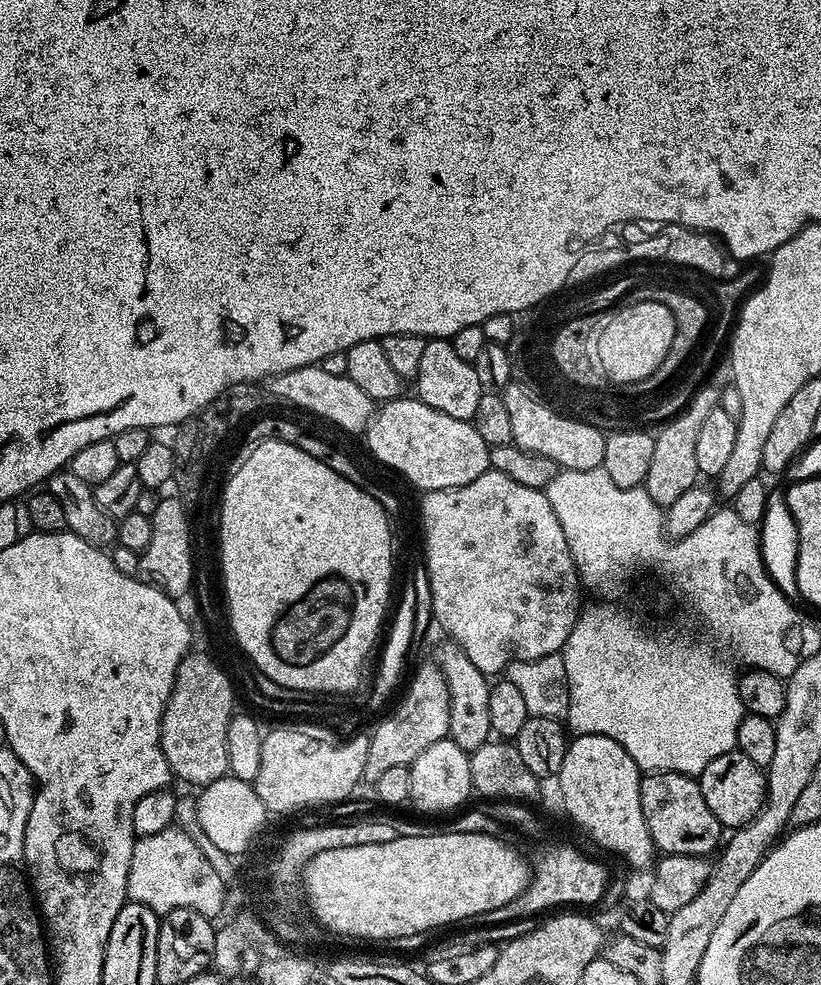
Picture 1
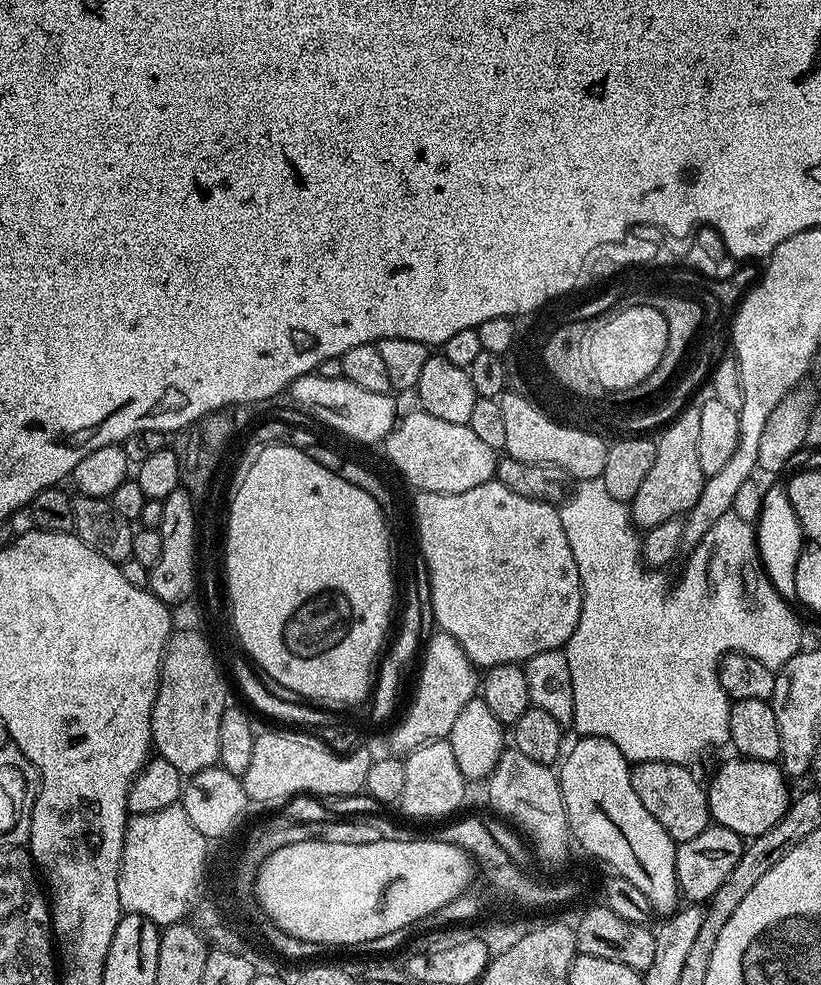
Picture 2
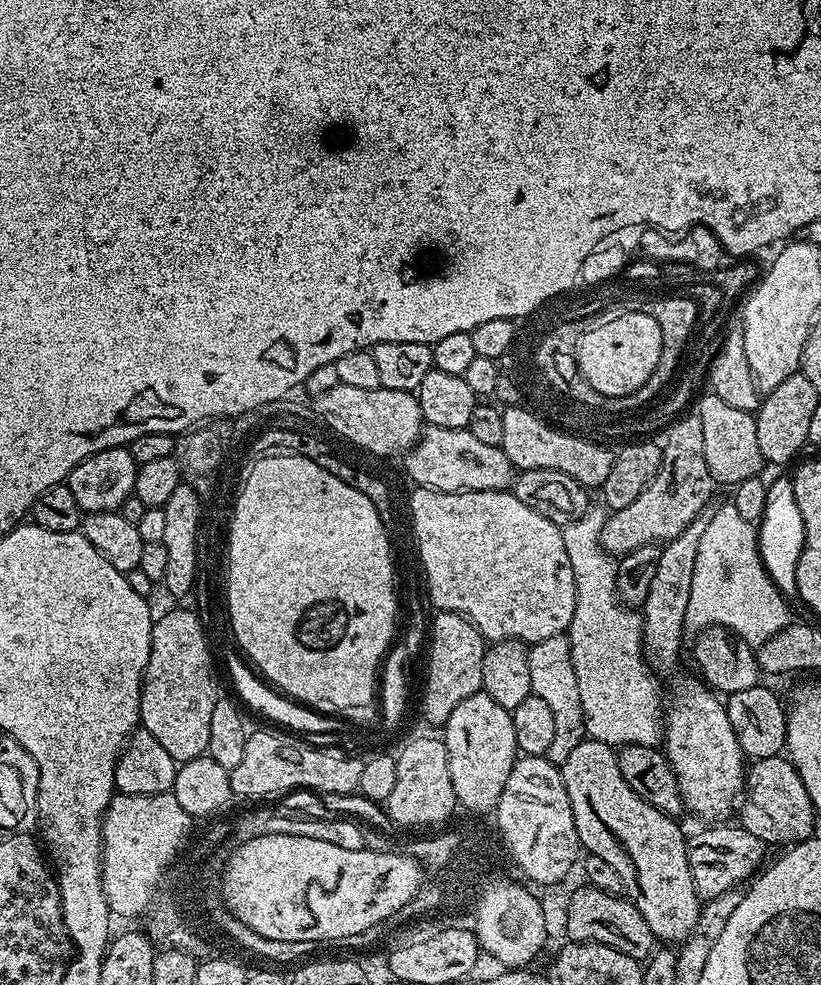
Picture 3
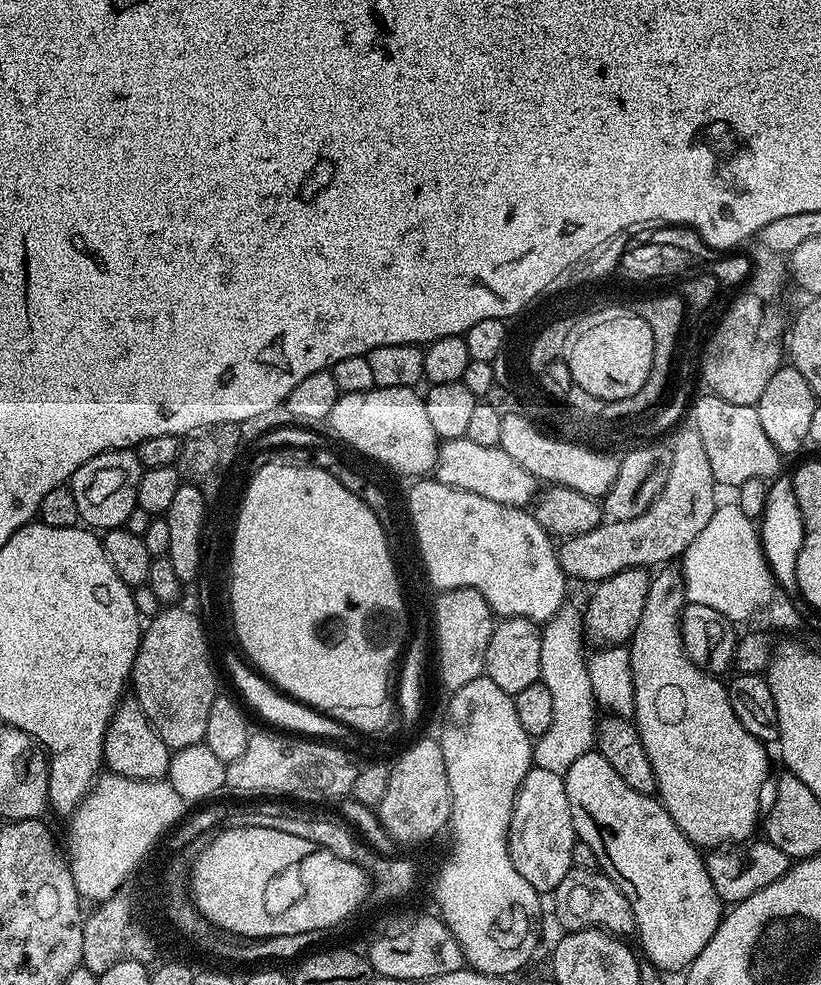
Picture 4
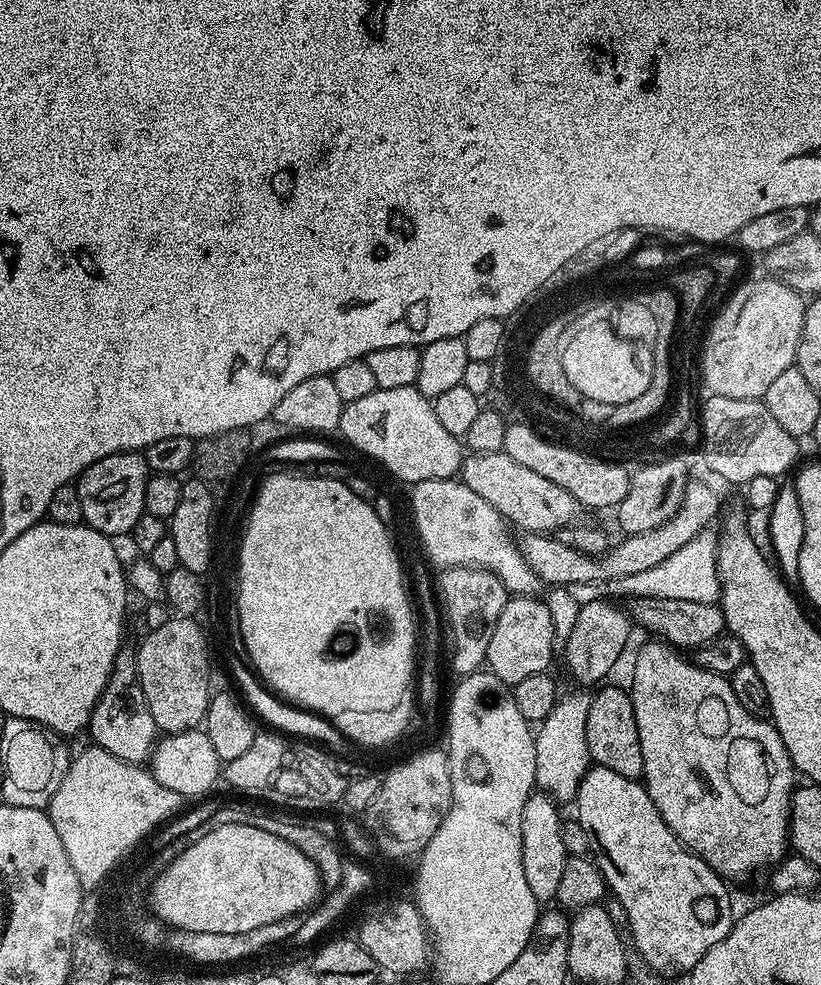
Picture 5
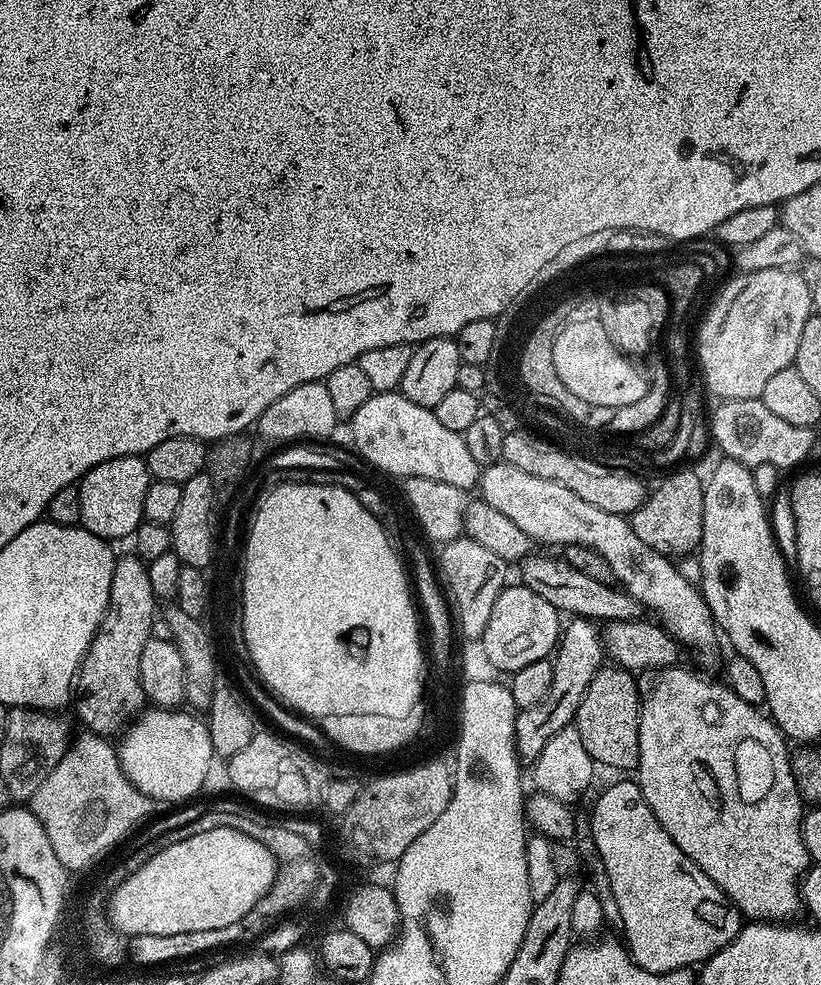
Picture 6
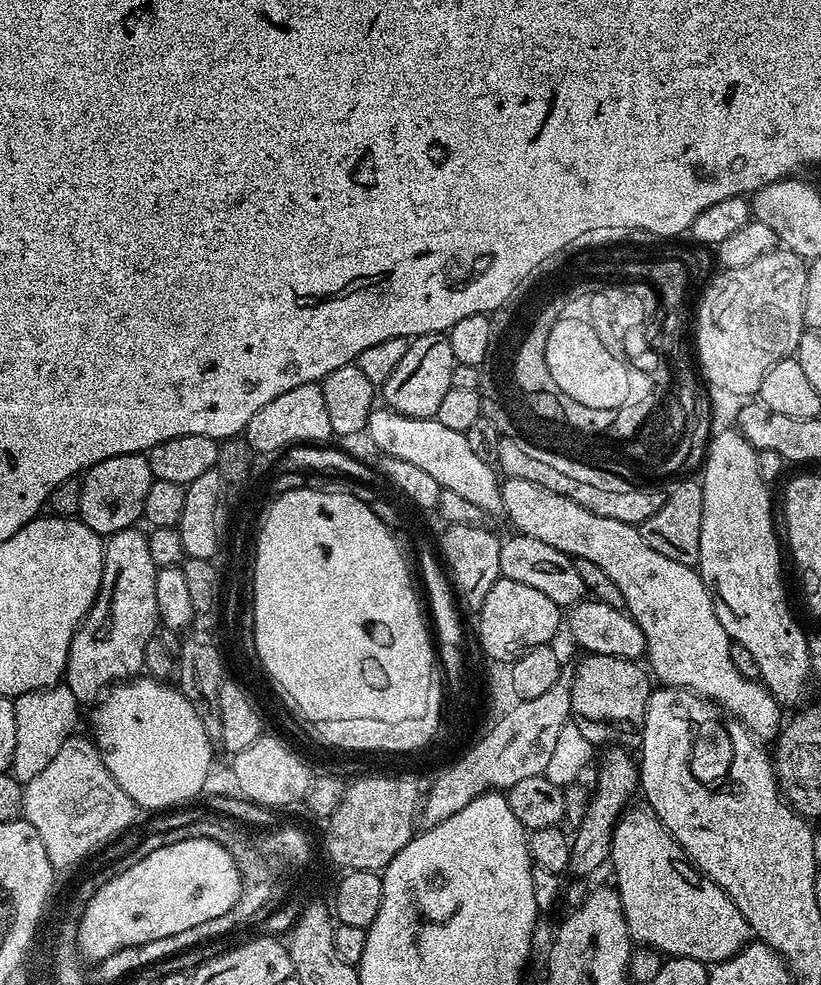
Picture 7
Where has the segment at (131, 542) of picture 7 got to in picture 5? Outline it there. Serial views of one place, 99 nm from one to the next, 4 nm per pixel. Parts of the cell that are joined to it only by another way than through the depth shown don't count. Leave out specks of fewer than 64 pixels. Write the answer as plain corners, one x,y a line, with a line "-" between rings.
121,647
116,655
116,665
112,668
106,690
92,711
86,732
92,735
91,743
95,747
106,750
106,754
114,754
114,758
122,758
122,762
143,765
151,757
158,740
158,729
138,682
136,653
131,647

